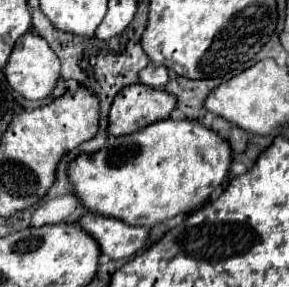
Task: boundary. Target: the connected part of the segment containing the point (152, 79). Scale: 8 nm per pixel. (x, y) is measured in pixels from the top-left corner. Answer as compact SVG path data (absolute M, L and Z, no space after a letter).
M151 62L139 72L139 80L147 86L153 86L153 88L165 88L169 82L169 68L157 66Z

